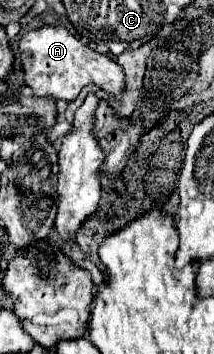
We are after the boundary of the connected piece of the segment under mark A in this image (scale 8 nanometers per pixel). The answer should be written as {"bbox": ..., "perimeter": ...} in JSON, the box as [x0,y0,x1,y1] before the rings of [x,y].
{"bbox":[18,26,124,102],"perimeter":[[[42,26],[24,32],[18,44],[18,52],[24,70],[24,82],[32,88],[36,96],[52,96],[54,100],[70,102],[76,100],[86,84],[96,84],[114,96],[120,96],[124,88],[122,68],[108,54],[100,54],[82,44],[64,26]]]}

